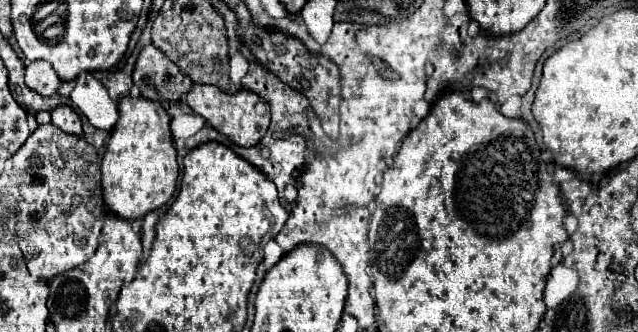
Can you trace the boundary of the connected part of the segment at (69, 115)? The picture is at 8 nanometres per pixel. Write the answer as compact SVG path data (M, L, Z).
M61 105L61 107L51 111L51 123L57 125L63 133L71 133L71 135L77 135L77 137L83 133L79 115L67 105Z

